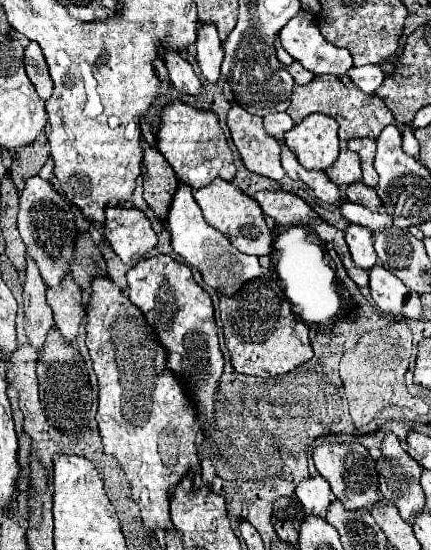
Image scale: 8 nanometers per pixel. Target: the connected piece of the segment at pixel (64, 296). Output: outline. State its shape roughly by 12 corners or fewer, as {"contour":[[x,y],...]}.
{"contour":[[66,273],[62,289],[48,287],[54,323],[74,343],[86,315],[80,287]]}

